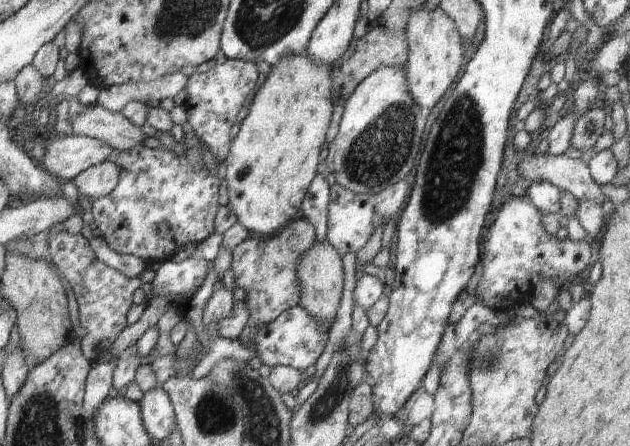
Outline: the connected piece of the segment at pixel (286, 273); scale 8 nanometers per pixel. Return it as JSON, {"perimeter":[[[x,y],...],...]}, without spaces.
{"perimeter":[[[304,217],[296,221],[288,221],[279,230],[279,233],[269,239],[247,238],[232,249],[232,270],[235,283],[245,293],[250,316],[248,324],[240,335],[240,341],[245,343],[259,326],[268,324],[300,303],[300,285],[296,263],[298,257],[311,247],[316,240],[316,231],[313,225]]]}

